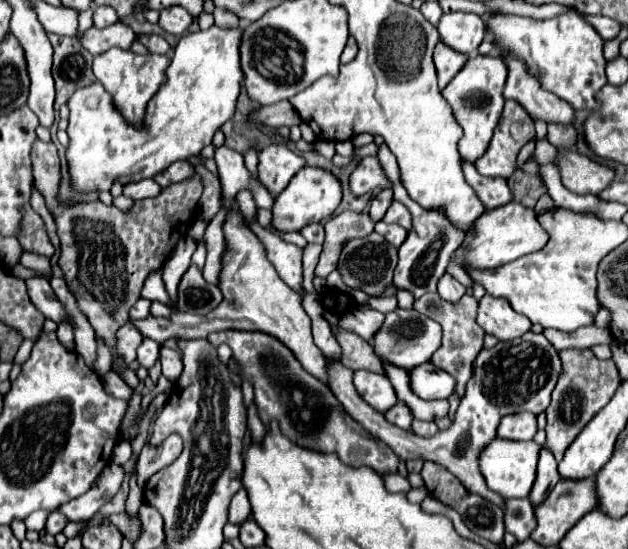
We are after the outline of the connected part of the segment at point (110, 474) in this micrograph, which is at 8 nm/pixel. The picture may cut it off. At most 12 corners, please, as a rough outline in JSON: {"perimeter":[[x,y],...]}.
{"perimeter":[[113,462],[83,496],[63,504],[67,520],[91,518],[119,490]]}

